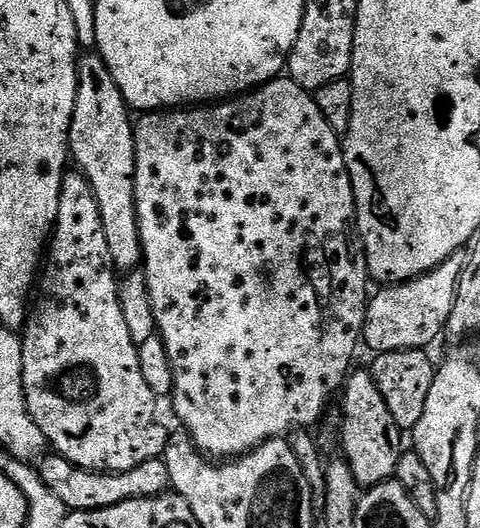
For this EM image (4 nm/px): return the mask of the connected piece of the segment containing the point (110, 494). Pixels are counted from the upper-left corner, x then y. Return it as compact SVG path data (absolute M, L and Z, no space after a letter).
M46 454L40 460L42 480L60 502L64 502L67 510L87 512L100 510L108 506L116 506L120 502L128 502L132 498L160 496L170 488L168 466L165 459L149 460L132 470L123 472L89 472L87 468L76 466L57 454Z

